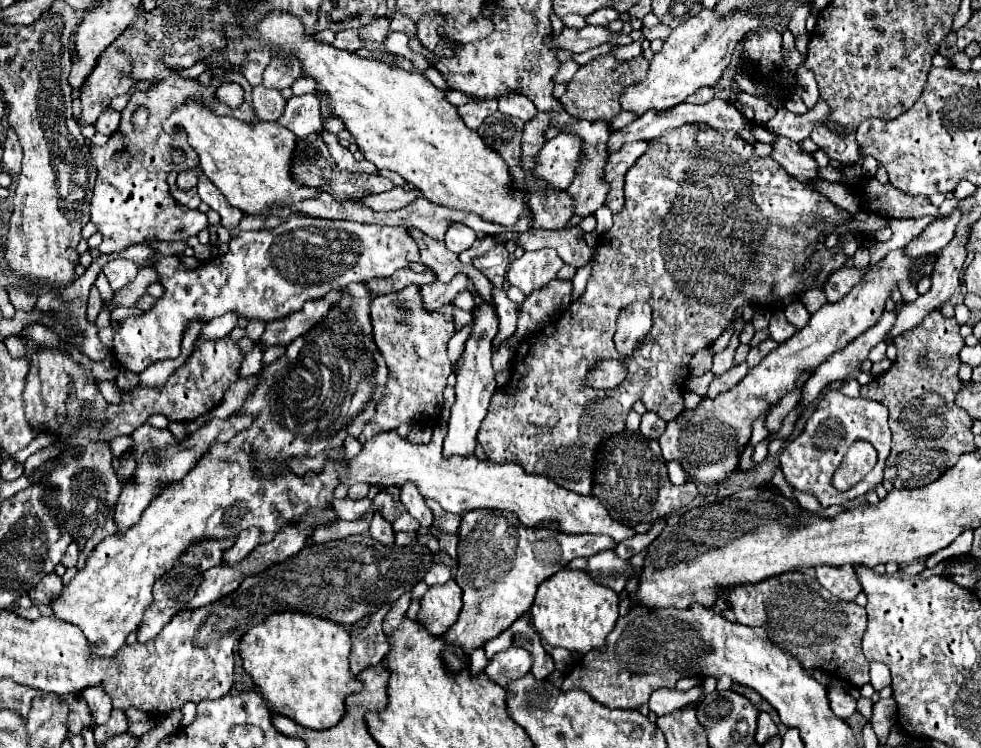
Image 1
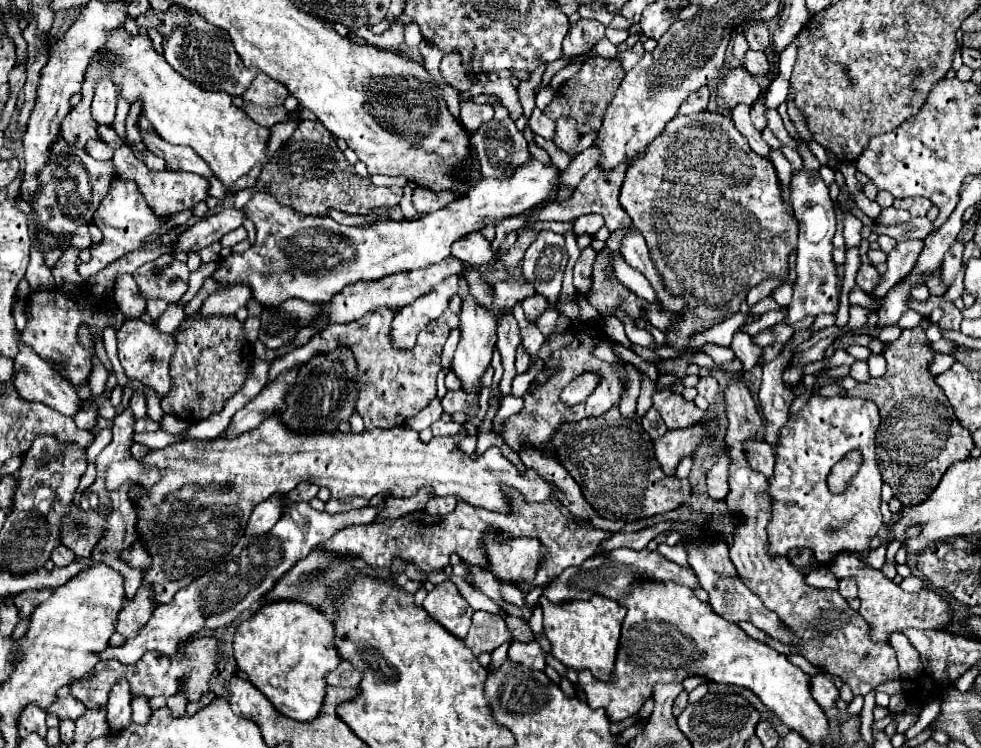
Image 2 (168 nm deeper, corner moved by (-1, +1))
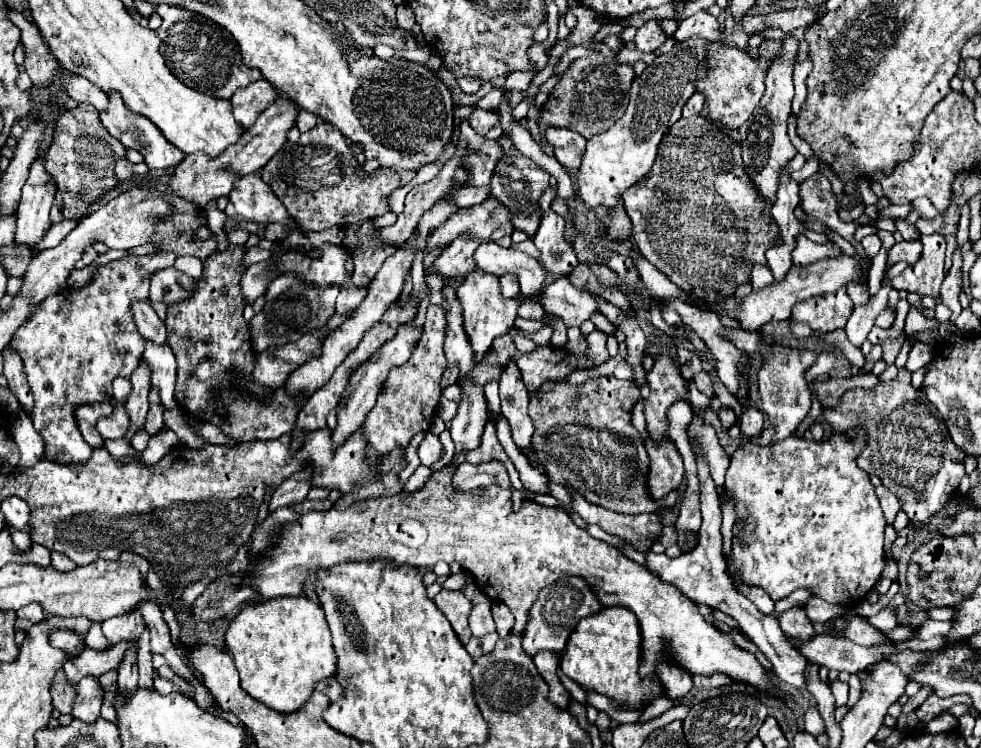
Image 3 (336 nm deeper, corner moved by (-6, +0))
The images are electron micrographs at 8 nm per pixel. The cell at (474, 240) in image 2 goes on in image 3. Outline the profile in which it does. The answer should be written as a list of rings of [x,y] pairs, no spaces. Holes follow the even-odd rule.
[[[495,242],[481,244],[475,250],[475,262],[481,270],[503,276],[515,274],[519,280],[519,292],[525,298],[539,298],[545,292],[545,268],[539,260],[513,248],[501,248]]]

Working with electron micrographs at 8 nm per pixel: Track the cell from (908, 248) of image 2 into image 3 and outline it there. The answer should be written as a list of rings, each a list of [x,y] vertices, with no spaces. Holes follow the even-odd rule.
[[[897,262],[889,272],[887,272],[887,282],[881,286],[879,294],[869,298],[869,302],[865,306],[855,306],[847,326],[845,326],[845,332],[847,332],[847,338],[853,346],[861,346],[869,334],[869,330],[873,328],[873,322],[875,318],[887,308],[887,294],[891,292],[891,280],[901,274],[903,270],[907,268],[905,262]]]

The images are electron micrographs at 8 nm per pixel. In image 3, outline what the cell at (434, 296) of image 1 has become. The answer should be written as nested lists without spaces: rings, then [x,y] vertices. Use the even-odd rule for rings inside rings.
[[[413,324],[401,326],[399,332],[395,334],[395,338],[389,340],[387,344],[383,344],[383,348],[381,348],[379,352],[375,352],[375,354],[353,374],[353,378],[351,378],[351,382],[349,382],[349,392],[347,392],[347,396],[345,396],[345,402],[337,406],[337,428],[331,430],[333,450],[337,450],[353,432],[357,432],[357,430],[363,426],[369,410],[373,408],[373,404],[375,404],[375,400],[377,400],[379,388],[381,388],[381,384],[385,382],[385,378],[387,378],[387,372],[389,372],[393,366],[401,366],[403,362],[409,360],[411,348],[419,342],[419,338],[421,338],[421,330],[417,330]]]

